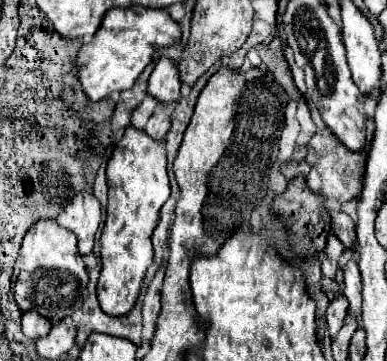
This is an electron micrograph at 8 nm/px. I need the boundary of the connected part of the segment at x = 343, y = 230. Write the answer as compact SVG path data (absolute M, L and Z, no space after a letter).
M330 210L330 226L332 232L340 238L340 242L350 248L356 244L356 230L354 230L354 222L350 220L348 214L344 212L332 212Z

